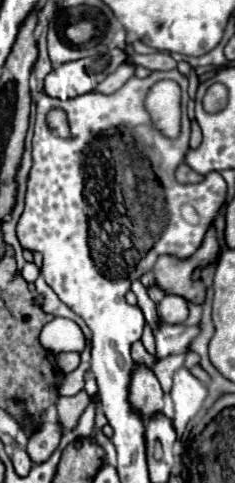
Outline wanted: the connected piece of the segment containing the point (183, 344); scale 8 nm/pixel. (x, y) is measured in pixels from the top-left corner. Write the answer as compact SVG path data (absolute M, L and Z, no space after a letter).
M175 324L175 326L163 326L169 328L165 330L167 336L163 336L163 340L159 340L159 326L154 331L156 341L156 356L159 358L167 358L171 354L185 354L189 350L189 344L193 342L193 338L199 334L199 326L185 326L185 324Z

